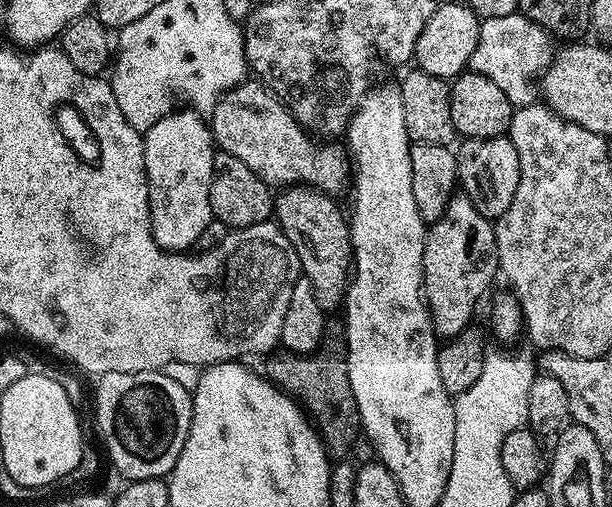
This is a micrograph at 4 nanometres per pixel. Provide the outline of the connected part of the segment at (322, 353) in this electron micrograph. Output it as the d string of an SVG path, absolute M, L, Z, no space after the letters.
M329 339L327 345L321 345L313 353L277 351L266 360L264 376L300 402L324 441L326 450L333 455L347 454L345 452L356 443L357 437L359 441L361 433L361 420L349 378L349 348L346 345L339 347Z

